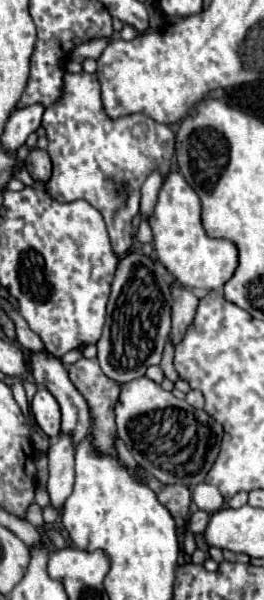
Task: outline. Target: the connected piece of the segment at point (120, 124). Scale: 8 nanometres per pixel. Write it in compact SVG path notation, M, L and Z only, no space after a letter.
M87 72L65 74L63 96L59 104L45 110L41 126L47 132L47 152L53 162L53 176L45 190L57 202L85 200L101 210L115 256L125 256L133 244L131 220L139 208L141 184L157 168L163 178L169 174L175 134L169 126L139 114L111 120L101 104L99 80Z

